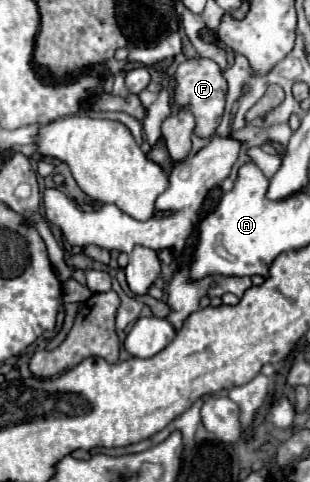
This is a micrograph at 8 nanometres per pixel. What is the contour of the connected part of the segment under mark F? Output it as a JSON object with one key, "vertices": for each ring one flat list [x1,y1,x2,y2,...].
{"vertices":[[192,58,178,66,176,70,176,104,188,106,196,118,194,134,200,138,212,138,218,128,218,118,224,114,224,102,226,102,226,80,220,72,220,68,206,58]]}

